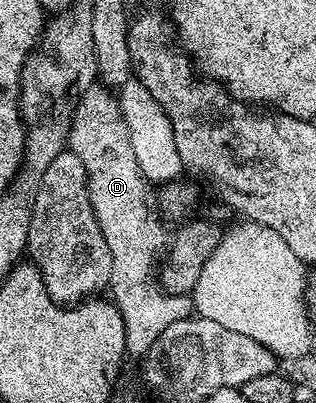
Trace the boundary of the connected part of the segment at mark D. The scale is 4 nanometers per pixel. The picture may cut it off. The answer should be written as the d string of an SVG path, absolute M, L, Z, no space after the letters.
M88 86L83 92L72 114L67 147L78 154L86 168L90 206L94 206L102 238L106 238L106 246L110 246L110 296L124 319L128 348L147 350L163 330L180 319L191 317L194 305L191 295L166 292L160 285L158 265L169 247L170 236L164 233L165 221L153 197L152 200L148 197L150 184L144 179L138 158L134 158L119 99L104 86Z

